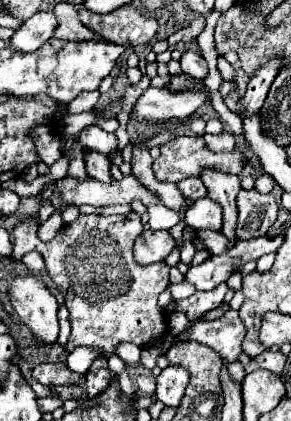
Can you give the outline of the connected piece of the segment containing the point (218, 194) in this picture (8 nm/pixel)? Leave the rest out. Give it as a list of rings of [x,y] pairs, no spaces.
[[[202,168],[200,180],[204,182],[208,196],[222,206],[224,210],[222,234],[234,242],[236,236],[232,236],[232,232],[236,228],[236,194],[240,192],[238,176],[220,172],[216,168]]]

